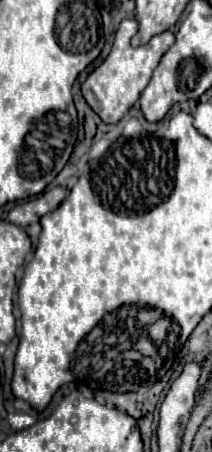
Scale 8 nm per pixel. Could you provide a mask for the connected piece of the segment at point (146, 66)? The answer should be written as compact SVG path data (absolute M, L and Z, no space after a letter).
M125 18L117 28L113 48L111 48L109 56L105 58L105 62L101 66L97 66L87 76L87 80L81 84L81 92L83 92L85 100L87 100L87 104L99 114L99 118L105 124L115 124L129 112L129 108L139 100L139 94L143 92L143 88L149 84L153 68L159 64L161 56L175 42L173 32L167 30L167 32L161 32L161 34L153 36L145 46L133 48L129 44L133 34L135 34L135 18Z

